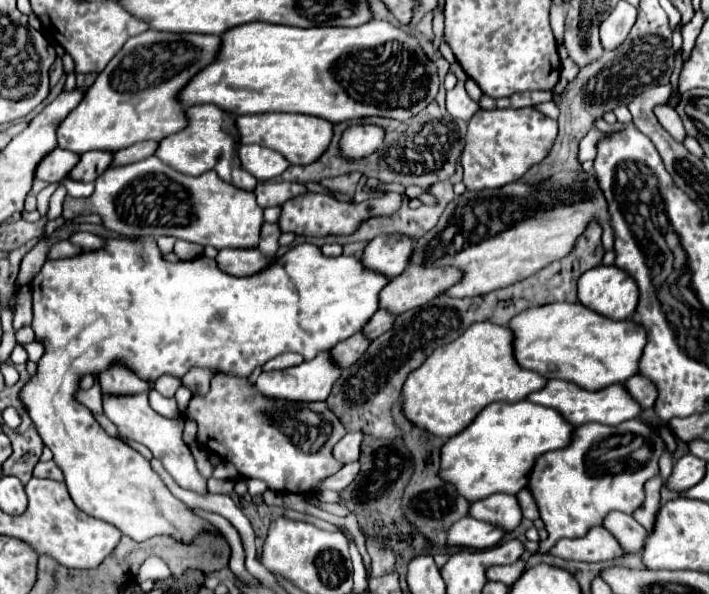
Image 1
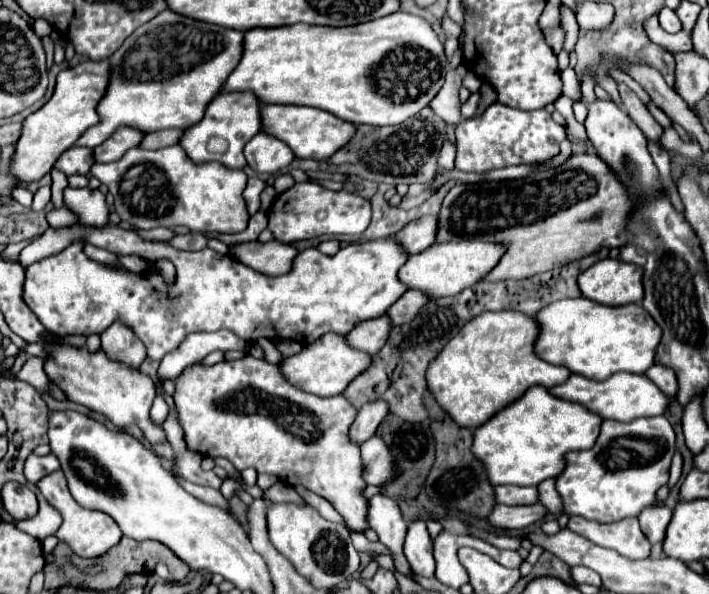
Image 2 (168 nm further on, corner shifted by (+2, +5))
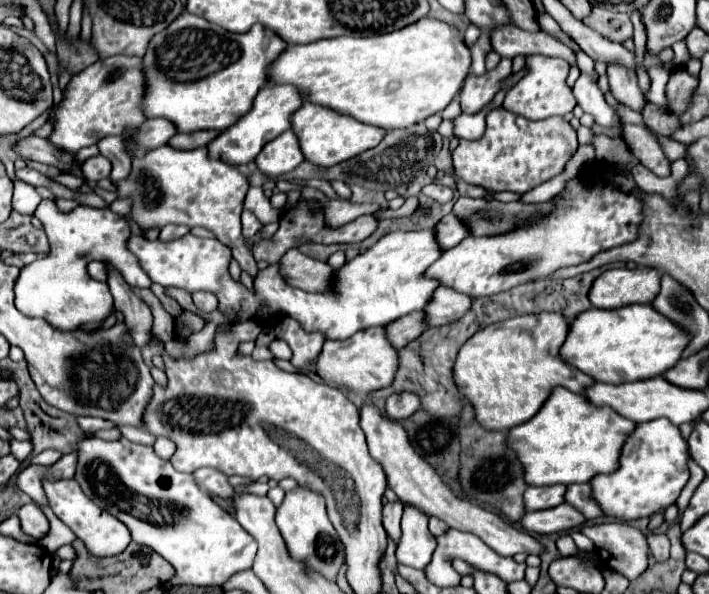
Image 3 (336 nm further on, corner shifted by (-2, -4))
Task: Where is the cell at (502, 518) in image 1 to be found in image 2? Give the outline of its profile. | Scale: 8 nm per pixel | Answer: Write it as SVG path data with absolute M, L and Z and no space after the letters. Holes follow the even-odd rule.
M496 486L496 502L508 506L536 504L536 486Z

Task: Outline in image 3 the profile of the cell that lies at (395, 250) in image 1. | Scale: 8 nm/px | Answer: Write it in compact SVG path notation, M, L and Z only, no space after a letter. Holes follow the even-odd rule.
M452 213L442 217L434 229L436 229L436 241L440 249L450 249L452 245L458 245L464 237L468 237L468 233L464 233L464 225L460 225L460 221L452 217Z

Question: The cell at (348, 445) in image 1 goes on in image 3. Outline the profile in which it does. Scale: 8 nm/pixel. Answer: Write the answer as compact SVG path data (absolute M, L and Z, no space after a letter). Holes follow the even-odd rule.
M400 393L400 395L390 395L386 399L386 409L384 409L384 415L388 419L406 419L410 417L414 411L418 409L418 401L416 397L412 397L412 393Z

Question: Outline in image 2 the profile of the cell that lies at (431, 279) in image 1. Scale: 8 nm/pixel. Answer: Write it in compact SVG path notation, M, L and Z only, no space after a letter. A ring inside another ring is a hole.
M460 240L448 244L432 244L424 252L410 256L408 262L400 268L398 278L408 284L408 288L418 288L428 296L456 296L464 288L480 282L486 274L500 262L506 248L504 244L496 242L482 242L482 240Z

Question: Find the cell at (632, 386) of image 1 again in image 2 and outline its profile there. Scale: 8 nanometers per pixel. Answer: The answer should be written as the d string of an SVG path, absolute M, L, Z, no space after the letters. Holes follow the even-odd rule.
M654 364L652 368L648 368L646 376L648 376L650 380L654 380L654 384L656 384L662 392L666 392L668 396L676 396L676 392L678 392L678 380L676 380L676 374L674 374L672 368L662 366L662 364Z

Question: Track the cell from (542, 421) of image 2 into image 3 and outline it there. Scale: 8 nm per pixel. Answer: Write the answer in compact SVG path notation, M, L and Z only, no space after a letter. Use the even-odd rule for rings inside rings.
M556 387L530 421L506 433L506 445L516 453L526 485L572 485L586 483L592 473L612 473L616 457L620 457L620 445L632 429L634 423L616 415L614 409L594 407L582 393Z

